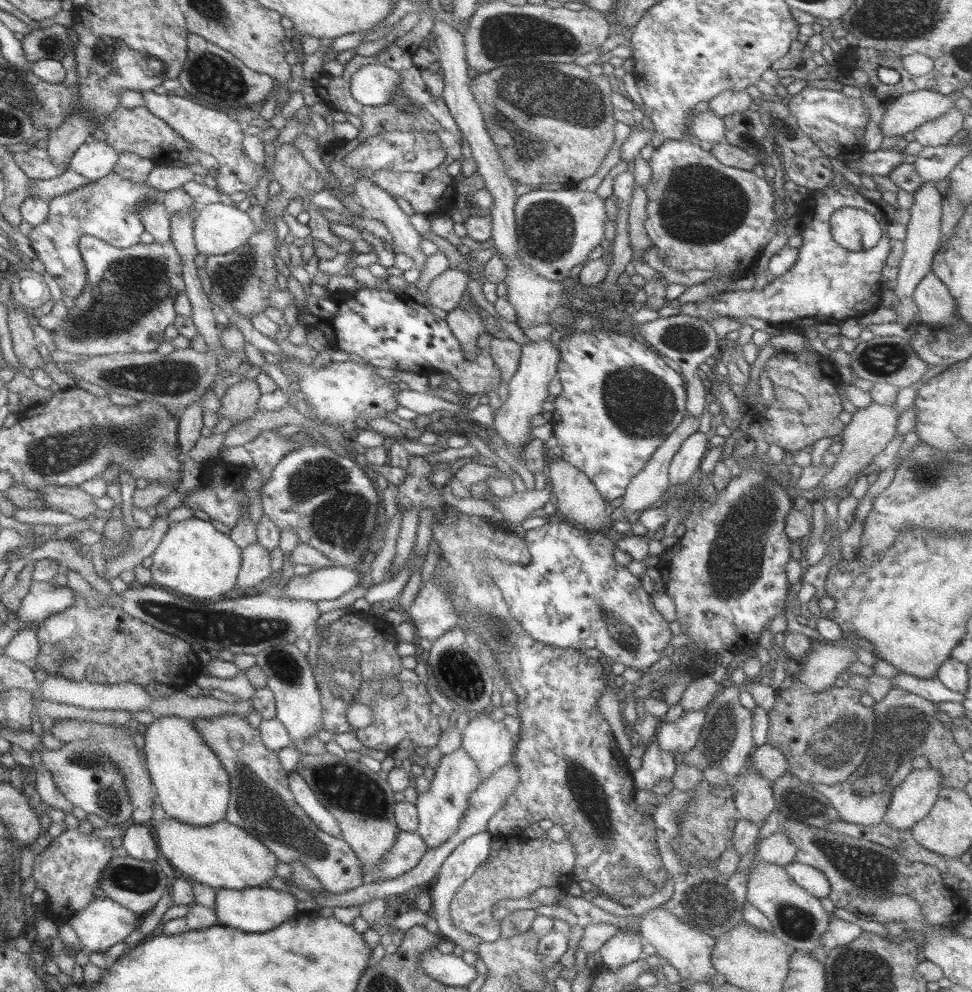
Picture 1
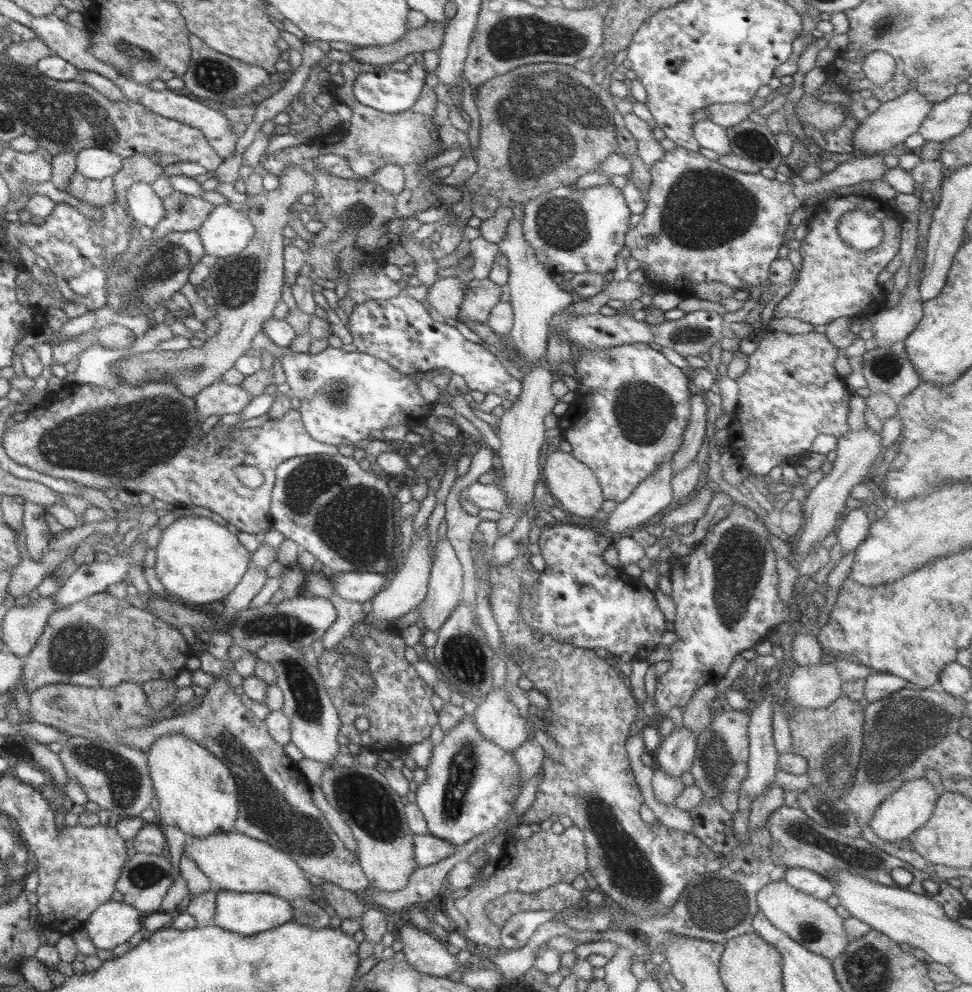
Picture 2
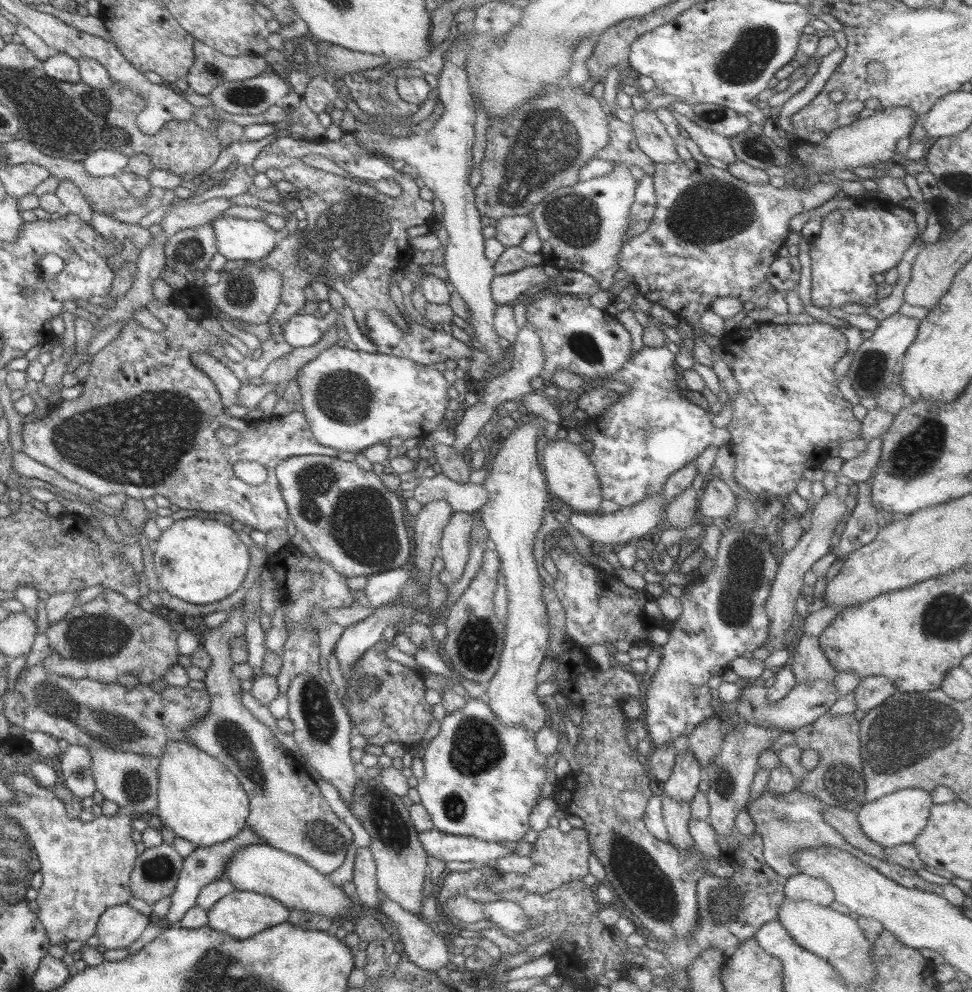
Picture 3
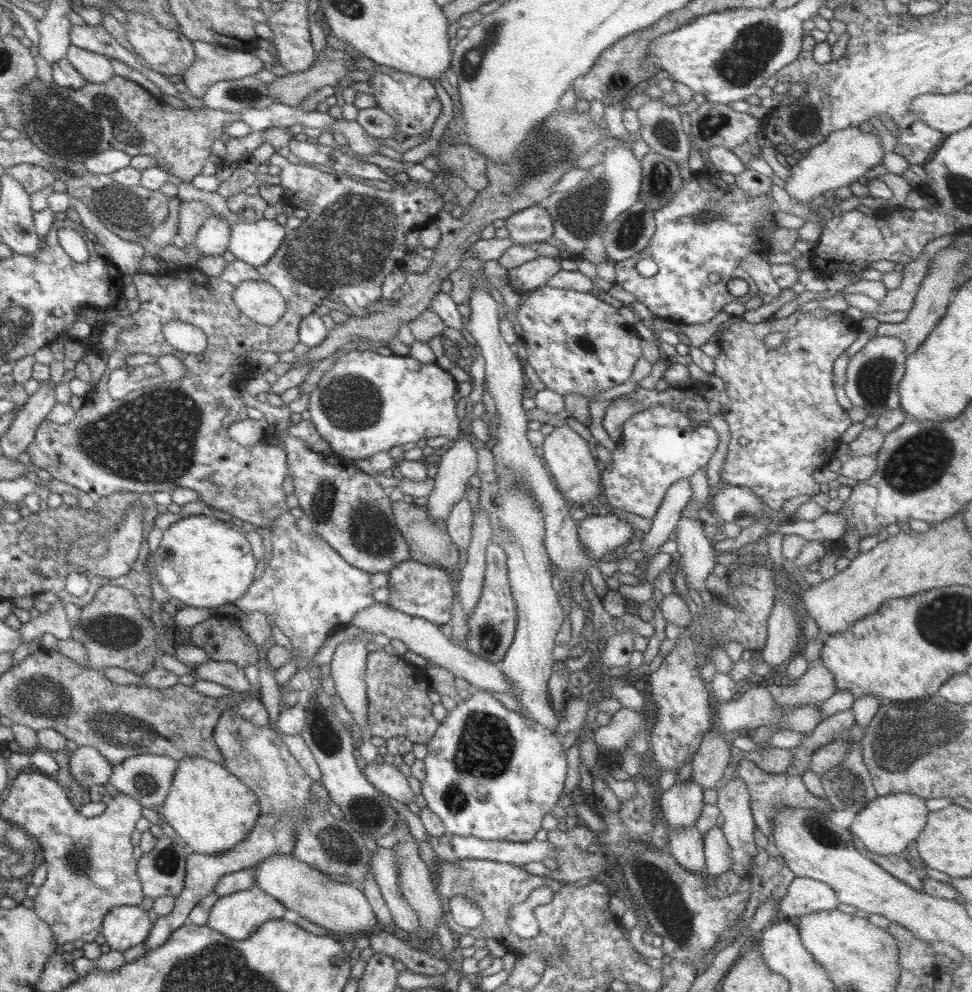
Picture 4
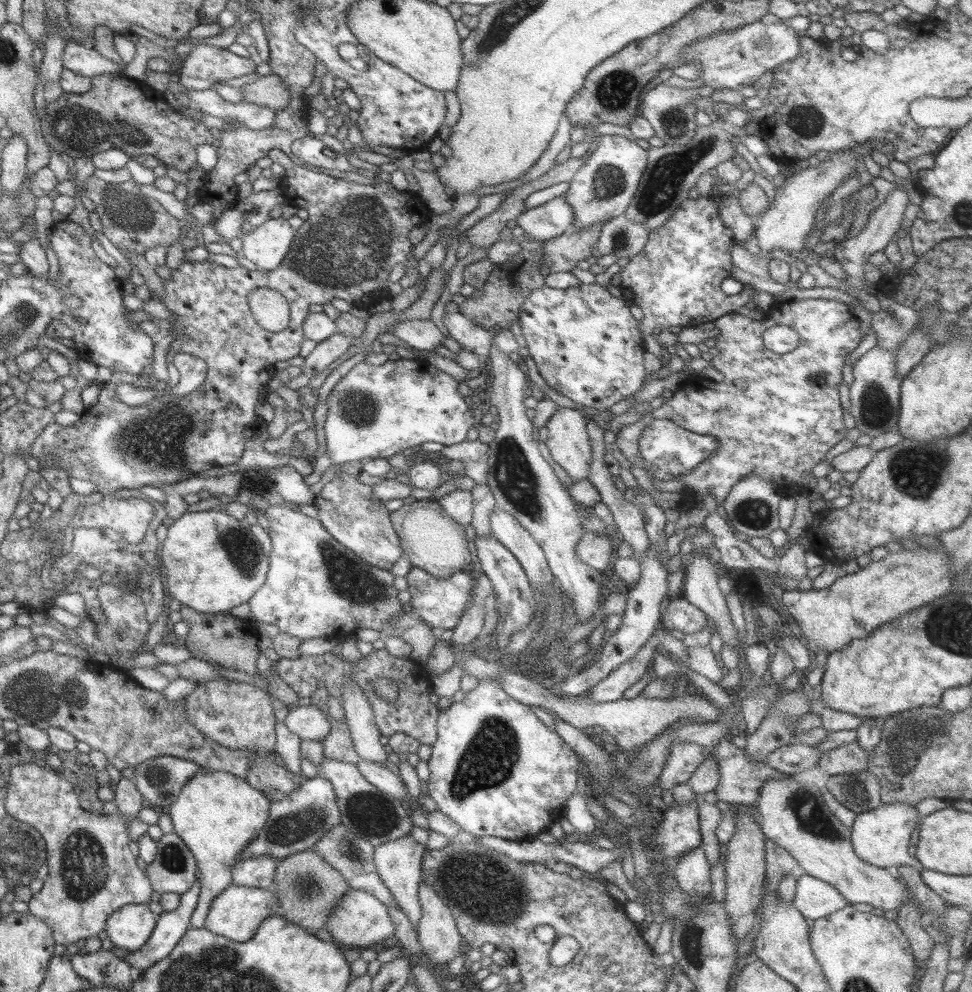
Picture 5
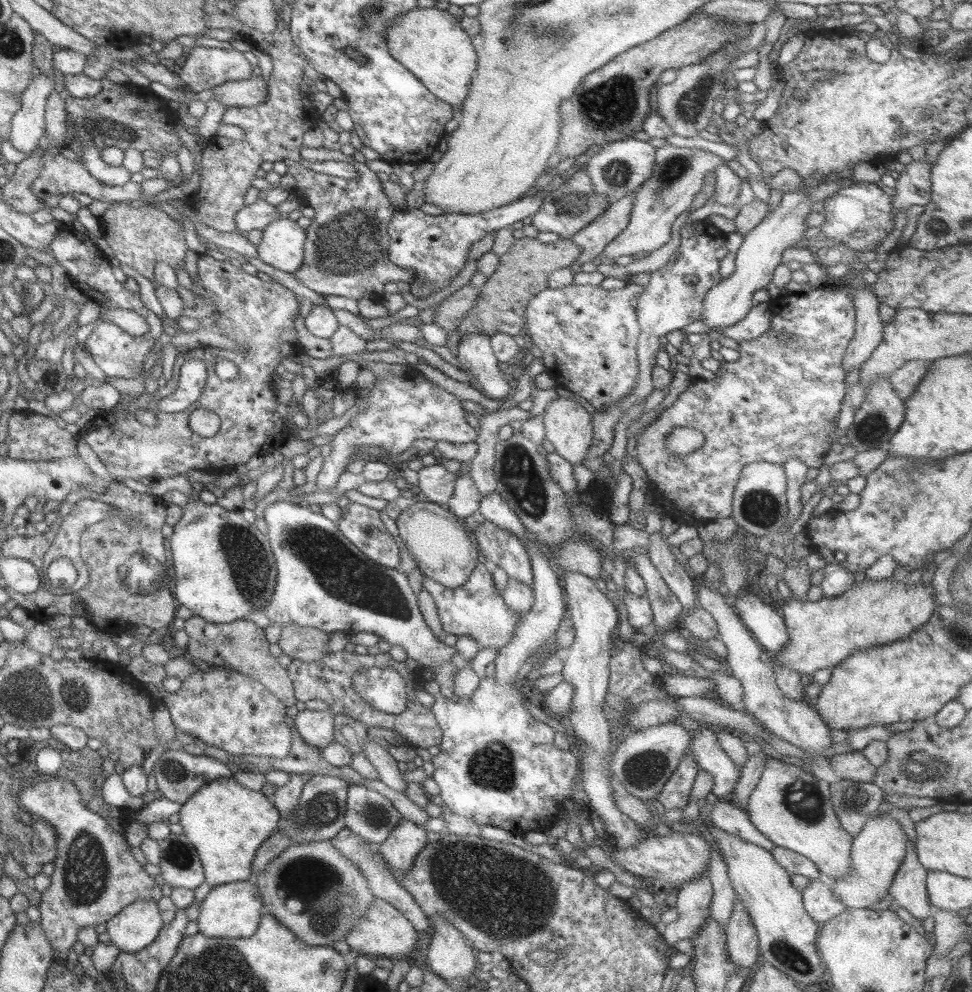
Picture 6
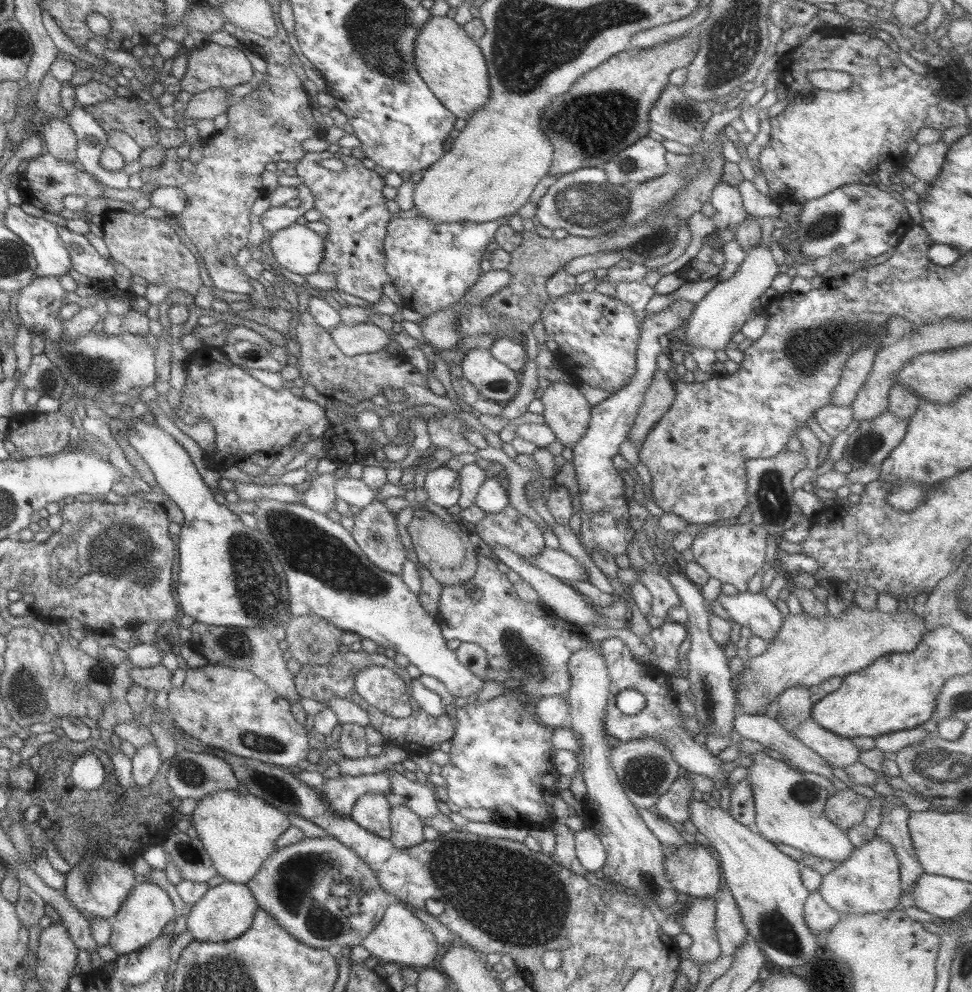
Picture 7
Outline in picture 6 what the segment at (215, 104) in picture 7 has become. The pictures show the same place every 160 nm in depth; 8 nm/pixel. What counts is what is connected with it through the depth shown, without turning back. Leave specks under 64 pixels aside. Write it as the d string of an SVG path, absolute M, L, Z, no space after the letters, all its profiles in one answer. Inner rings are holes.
M261 76L229 81L212 88L212 100L226 108L255 106L266 97L266 82Z

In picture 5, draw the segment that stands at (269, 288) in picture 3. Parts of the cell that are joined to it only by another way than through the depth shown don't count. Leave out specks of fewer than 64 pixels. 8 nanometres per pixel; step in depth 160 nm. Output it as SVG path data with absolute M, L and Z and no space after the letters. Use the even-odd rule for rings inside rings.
M255 288L247 295L248 307L255 322L264 330L279 332L288 323L288 306L278 292Z

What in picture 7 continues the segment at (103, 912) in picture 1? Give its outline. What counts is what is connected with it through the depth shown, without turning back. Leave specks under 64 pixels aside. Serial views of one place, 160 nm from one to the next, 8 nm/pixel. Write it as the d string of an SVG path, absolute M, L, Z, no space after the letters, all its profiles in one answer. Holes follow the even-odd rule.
M145 880L137 882L128 895L124 904L121 904L117 912L109 918L111 932L108 938L108 945L118 955L138 951L147 943L151 943L154 938L159 936L163 926L176 916L169 896L154 883Z

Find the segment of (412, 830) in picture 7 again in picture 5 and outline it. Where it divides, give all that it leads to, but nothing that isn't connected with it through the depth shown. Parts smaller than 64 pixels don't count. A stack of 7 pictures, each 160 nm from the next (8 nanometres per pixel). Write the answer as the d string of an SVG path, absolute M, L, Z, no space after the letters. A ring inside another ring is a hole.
M409 834L400 836L395 840L378 844L373 849L372 859L375 870L391 893L395 907L399 909L413 925L419 920L420 906L417 902L417 891L422 882L421 859L426 847L417 843Z

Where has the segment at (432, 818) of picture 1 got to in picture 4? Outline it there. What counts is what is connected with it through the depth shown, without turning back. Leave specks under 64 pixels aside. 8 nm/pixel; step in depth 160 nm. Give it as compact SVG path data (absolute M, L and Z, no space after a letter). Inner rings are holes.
M486 691L470 692L470 695L465 700L461 699L459 704L446 711L445 716L438 723L433 736L426 742L426 748L427 754L425 754L425 758L422 760L425 767L425 778L420 781L420 794L425 800L427 810L438 816L439 820L443 823L444 834L448 837L473 836L473 838L479 840L496 840L514 843L524 843L533 839L535 832L541 829L543 816L551 813L552 809L555 808L555 802L562 792L563 780L565 780L567 772L566 750L561 745L561 740L538 722L528 719L521 715L521 713L505 709L502 704Z

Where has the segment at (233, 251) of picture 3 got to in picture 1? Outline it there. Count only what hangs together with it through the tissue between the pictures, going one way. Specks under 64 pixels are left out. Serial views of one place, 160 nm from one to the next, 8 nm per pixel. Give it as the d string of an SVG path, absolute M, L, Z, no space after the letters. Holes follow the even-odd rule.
M213 203L197 210L192 222L196 254L217 256L233 252L256 231L246 212L234 205Z

